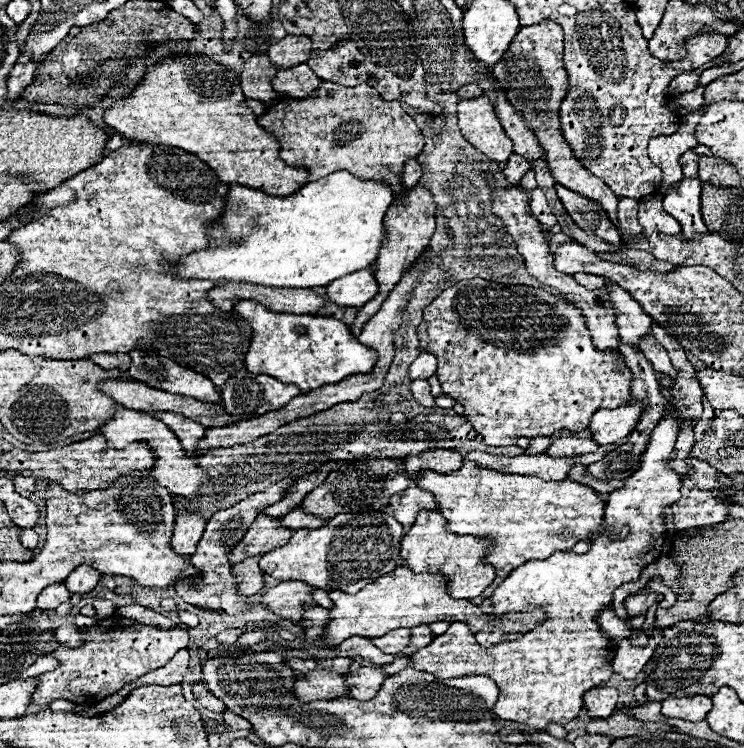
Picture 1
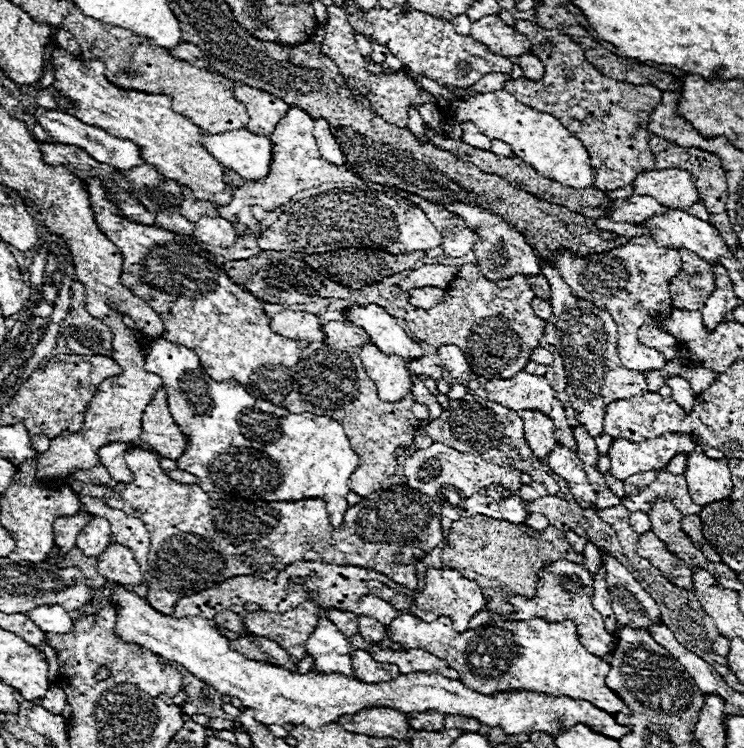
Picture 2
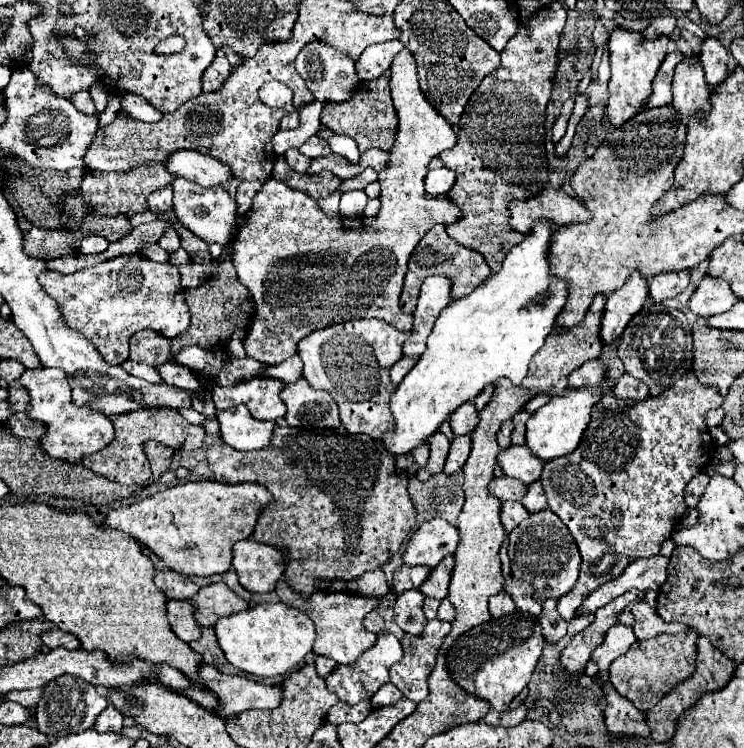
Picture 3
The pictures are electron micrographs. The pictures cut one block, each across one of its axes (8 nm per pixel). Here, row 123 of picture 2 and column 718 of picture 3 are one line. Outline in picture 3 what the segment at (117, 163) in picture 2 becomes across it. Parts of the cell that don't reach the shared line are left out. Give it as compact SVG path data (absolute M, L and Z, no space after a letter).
M708 36L708 38L702 40L700 60L702 60L702 68L706 72L708 86L716 86L726 78L726 74L728 74L728 68L726 68L728 54L726 54L726 48L722 46L722 42L718 38Z

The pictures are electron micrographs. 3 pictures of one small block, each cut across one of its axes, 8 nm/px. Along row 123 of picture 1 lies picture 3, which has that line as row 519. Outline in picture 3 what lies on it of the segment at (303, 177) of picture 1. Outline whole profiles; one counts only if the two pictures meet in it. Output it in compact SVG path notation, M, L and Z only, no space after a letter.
M196 480L156 492L142 502L110 510L102 528L130 534L154 552L166 568L182 576L212 576L224 574L230 568L232 544L250 538L260 508L270 500L270 492L256 482L222 484L216 480Z

